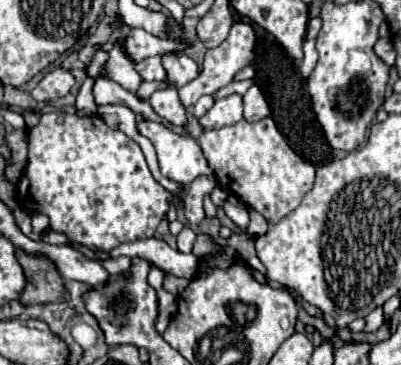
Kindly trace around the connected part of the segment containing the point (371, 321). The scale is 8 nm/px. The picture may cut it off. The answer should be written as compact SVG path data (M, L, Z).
M382 306L380 308L374 308L368 316L366 316L366 332L374 332L374 330L378 330L380 326L382 326L382 322L384 322L384 312L382 312Z

